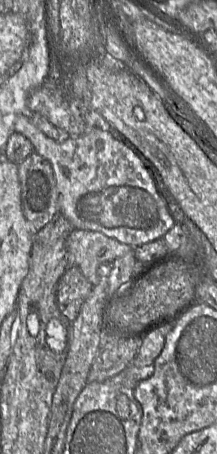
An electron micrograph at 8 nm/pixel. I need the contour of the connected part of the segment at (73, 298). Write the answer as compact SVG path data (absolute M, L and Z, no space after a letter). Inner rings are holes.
M71 264L60 278L56 299L60 312L73 322L88 296L93 285L75 264Z

